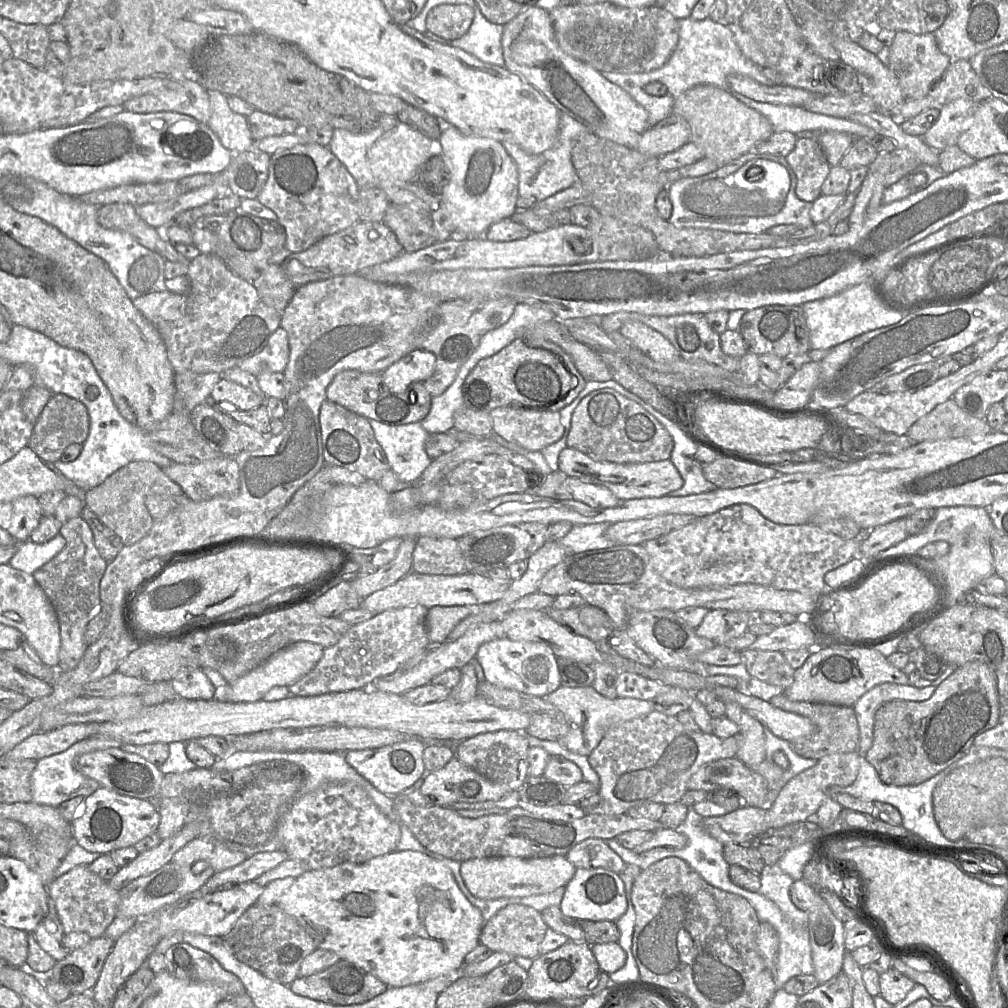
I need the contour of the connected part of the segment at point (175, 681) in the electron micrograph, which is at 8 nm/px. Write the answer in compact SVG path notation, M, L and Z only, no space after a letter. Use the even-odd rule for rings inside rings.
M201 668L184 670L175 675L171 682L177 697L211 700L216 695L216 688Z

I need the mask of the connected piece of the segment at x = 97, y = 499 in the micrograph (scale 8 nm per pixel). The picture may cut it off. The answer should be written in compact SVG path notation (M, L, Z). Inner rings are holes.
M133 461L115 471L98 486L87 489L84 506L91 509L116 533L125 546L132 545L145 537L154 523L145 504L146 497L151 494L179 496L184 494L184 491L156 463Z

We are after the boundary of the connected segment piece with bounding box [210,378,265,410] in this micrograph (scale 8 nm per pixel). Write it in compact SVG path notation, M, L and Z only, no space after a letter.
M221 378L213 387L210 397L216 402L228 401L240 410L252 410L265 401L250 389Z

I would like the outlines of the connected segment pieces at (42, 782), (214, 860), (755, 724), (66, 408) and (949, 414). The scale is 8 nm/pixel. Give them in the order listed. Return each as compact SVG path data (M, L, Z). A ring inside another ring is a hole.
M93 736L75 743L63 752L37 760L35 769L31 775L31 801L57 808L61 803L71 798L78 796L83 798L88 797L100 787L100 784L96 780L83 775L75 768L76 759L82 754L96 750L103 750L110 747L121 748L122 744L117 739Z
M197 836L178 850L171 862L181 867L192 867L197 861L203 860L216 873L237 866L246 858L244 852L231 850L214 837Z
M725 702L726 717L735 722L739 728L739 733L734 735L738 740L738 751L736 758L749 767L755 767L766 759L766 747L764 726L750 714L748 714L738 703Z
M53 394L34 424L29 446L38 457L48 463L60 460L64 450L72 444L82 444L89 436L90 419L86 406L64 394Z
M951 398L921 417L906 435L918 444L927 440L960 437L980 440L990 432L992 428L985 419L967 414Z

